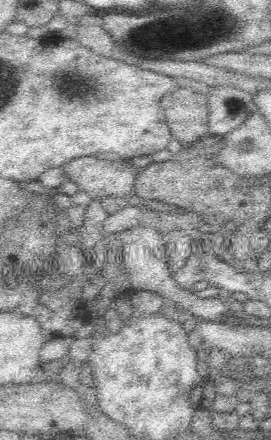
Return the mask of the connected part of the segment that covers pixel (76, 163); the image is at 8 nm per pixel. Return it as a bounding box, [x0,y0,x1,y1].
[61,156,138,201]

